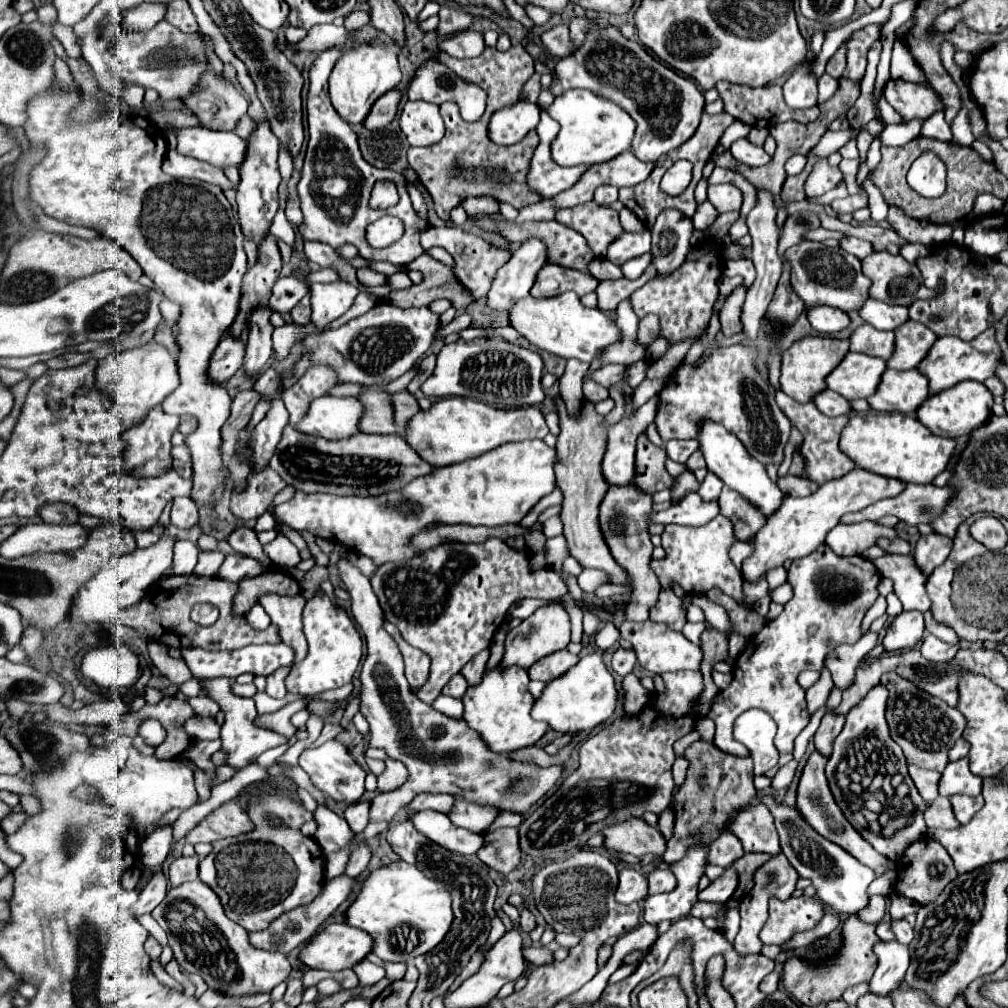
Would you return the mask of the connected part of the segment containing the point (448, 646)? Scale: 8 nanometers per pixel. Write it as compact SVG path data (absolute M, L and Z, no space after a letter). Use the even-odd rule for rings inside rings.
M499 538L485 542L443 542L421 552L403 564L387 562L377 568L371 586L385 612L385 620L393 622L403 638L431 656L431 674L417 696L431 704L441 688L457 674L479 650L489 648L491 638L513 602L531 594L531 598L561 598L567 594L563 580L551 570L529 570L529 556L509 548Z

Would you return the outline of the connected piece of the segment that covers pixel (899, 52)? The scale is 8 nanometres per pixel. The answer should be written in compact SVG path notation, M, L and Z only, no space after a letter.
M911 16L905 24L901 24L895 30L895 46L893 46L893 58L891 58L891 78L901 78L901 80L907 80L907 82L915 82L919 86L931 88L929 80L925 78L921 66L917 64L917 60L911 54L911 48L907 44L907 36L909 36L913 26L915 26L915 18Z

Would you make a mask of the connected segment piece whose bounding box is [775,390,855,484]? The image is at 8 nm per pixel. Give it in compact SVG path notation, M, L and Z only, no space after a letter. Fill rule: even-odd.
M777 390L775 392L777 404L779 408L787 414L787 418L793 422L793 426L799 428L799 432L803 434L803 444L801 444L801 454L805 458L805 476L817 484L823 484L827 480L833 478L841 478L843 474L851 472L855 468L855 462L851 462L851 458L847 458L847 454L843 454L839 450L839 438L841 438L841 430L843 426L849 422L849 416L839 416L839 418L829 418L825 414L821 414L817 410L817 406L813 402L809 404L799 404L793 398L789 398L785 392Z

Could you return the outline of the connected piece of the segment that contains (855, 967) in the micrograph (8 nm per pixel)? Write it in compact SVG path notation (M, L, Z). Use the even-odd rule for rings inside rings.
M851 916L843 924L843 950L839 956L831 962L825 962L821 966L811 966L809 962L801 962L799 958L787 958L785 970L783 970L783 988L789 996L793 996L797 1002L803 1002L807 1006L815 1006L819 1002L829 1000L841 1000L841 994L861 982L869 982L871 974L875 972L877 958L873 954L873 944L879 940L875 934L873 924L861 922L857 916Z

